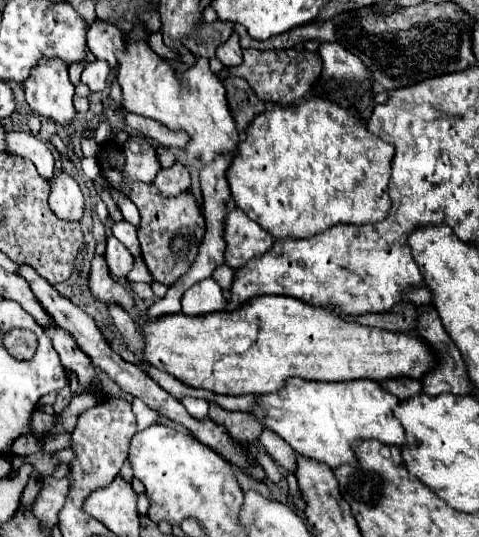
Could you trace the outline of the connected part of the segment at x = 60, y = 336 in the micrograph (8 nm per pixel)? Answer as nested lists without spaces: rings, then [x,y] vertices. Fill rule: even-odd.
[[[50,324],[44,330],[50,336],[50,340],[56,344],[56,352],[58,352],[60,362],[64,364],[64,368],[74,370],[78,380],[80,380],[80,384],[84,384],[86,388],[92,388],[92,384],[96,382],[94,368],[90,364],[90,358],[78,348],[74,336],[70,332],[58,328],[56,324]]]

